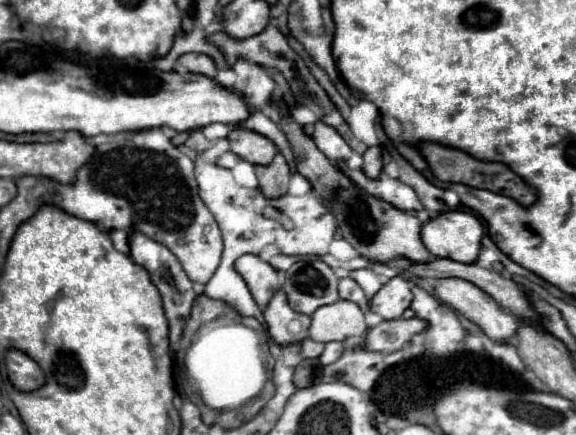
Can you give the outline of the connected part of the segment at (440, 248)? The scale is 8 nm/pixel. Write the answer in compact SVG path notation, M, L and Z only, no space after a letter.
M445 212L429 220L421 238L435 258L451 258L455 262L477 262L483 238L481 222L467 212Z

